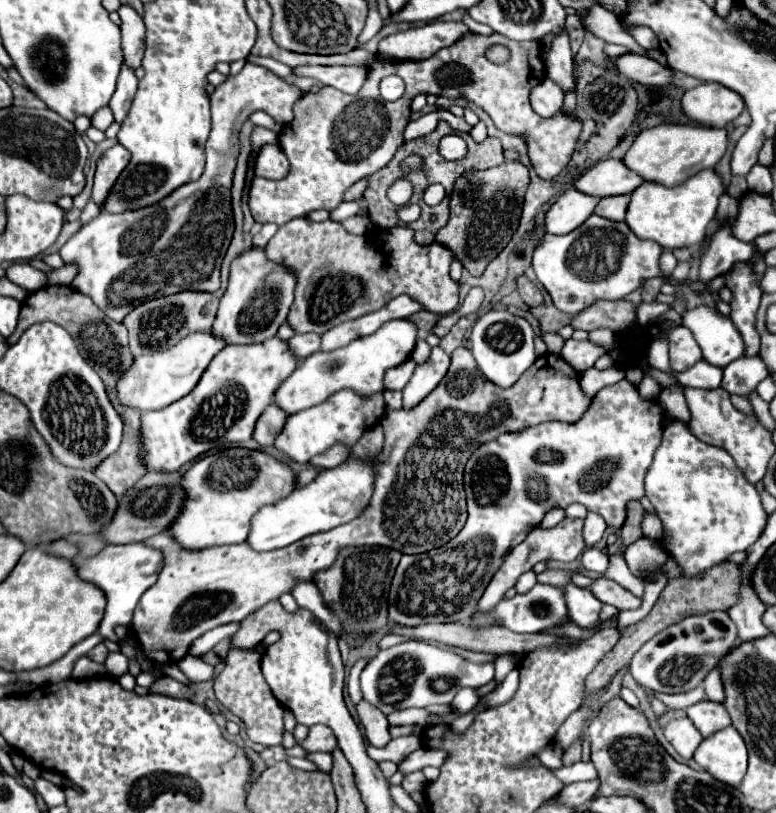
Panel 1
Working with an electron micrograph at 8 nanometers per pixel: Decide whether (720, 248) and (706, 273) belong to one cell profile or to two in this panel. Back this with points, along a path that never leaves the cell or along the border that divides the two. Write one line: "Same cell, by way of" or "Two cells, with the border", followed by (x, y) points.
Same cell, by way of (712, 255)

